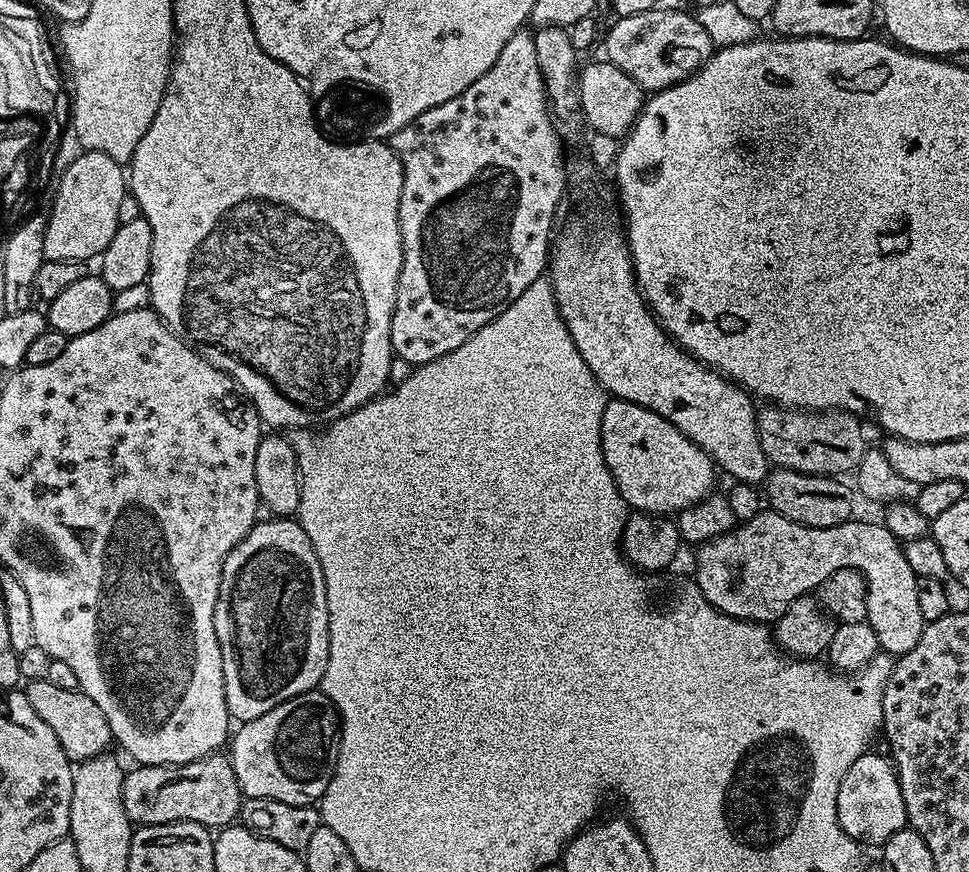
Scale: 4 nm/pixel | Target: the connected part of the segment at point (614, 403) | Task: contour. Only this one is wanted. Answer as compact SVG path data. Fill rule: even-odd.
M609 399L600 423L600 441L604 465L610 470L629 509L648 512L651 516L671 517L682 510L692 508L707 496L713 495L715 488L712 487L716 484L716 476L718 477L716 465L701 448L694 442L690 442L690 438L686 438L686 434L682 434L682 430L678 430L678 426L654 414L654 410L646 410L634 402Z

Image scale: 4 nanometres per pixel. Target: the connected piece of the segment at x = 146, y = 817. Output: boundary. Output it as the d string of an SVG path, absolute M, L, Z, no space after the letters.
M227 755L203 756L185 764L142 764L133 769L133 772L125 771L122 786L124 812L132 819L133 825L194 822L209 830L219 830L229 827L240 815L242 793L234 774L234 766Z

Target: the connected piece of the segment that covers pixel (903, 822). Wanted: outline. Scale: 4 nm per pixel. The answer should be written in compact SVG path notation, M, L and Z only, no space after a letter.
M869 750L850 766L850 770L846 770L842 786L838 786L838 822L848 837L861 846L882 846L892 835L898 834L898 830L905 828L908 822L906 802L902 802L902 786L896 777L896 766L887 755L879 756L875 750Z

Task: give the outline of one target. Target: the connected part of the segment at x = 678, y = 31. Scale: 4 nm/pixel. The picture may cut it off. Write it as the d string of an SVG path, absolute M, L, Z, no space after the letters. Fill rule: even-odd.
M657 6L642 14L630 14L613 19L613 21L612 29L609 32L607 29L602 36L604 52L608 55L605 56L607 63L618 66L618 70L622 70L622 74L630 74L630 78L634 78L634 82L638 82L638 86L648 94L661 92L663 88L668 88L672 84L682 82L686 77L694 75L710 59L714 51L710 34L706 34L706 30L702 30L702 26L691 11L688 13L683 12L680 8Z

